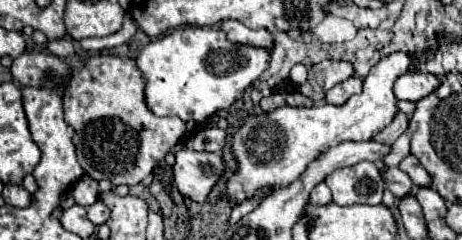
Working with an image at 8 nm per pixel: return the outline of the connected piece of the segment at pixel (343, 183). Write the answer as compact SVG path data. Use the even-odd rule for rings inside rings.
M359 162L351 168L335 170L325 178L333 192L333 202L339 206L351 204L381 204L385 182L381 170L373 162Z

